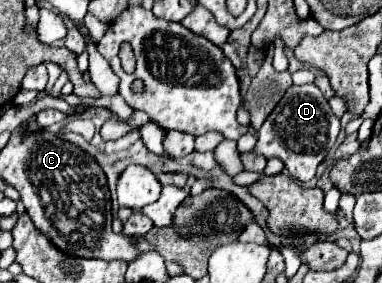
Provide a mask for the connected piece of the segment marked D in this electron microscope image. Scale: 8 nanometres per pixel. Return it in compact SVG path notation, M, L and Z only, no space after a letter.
M315 84L291 86L259 128L257 144L251 154L279 158L285 164L291 178L309 182L315 176L315 170L321 164L321 160L331 150L339 130L341 130L339 118L331 112L327 100L323 98L321 90Z

